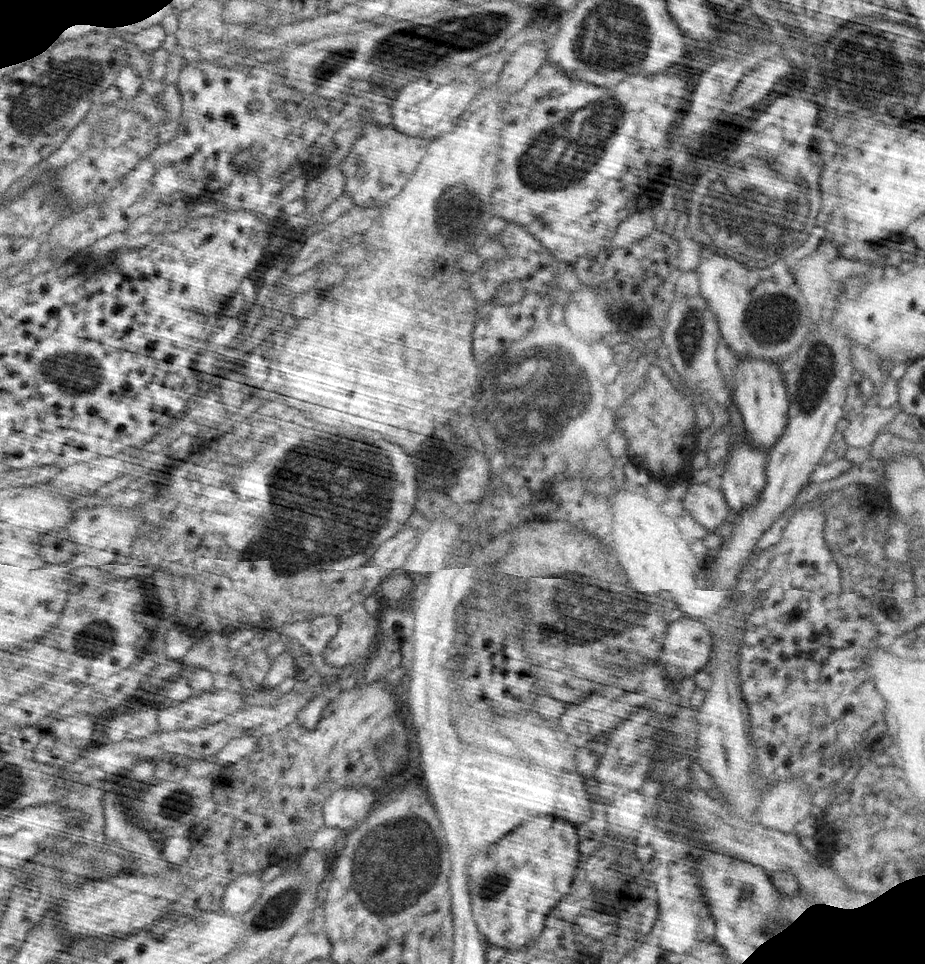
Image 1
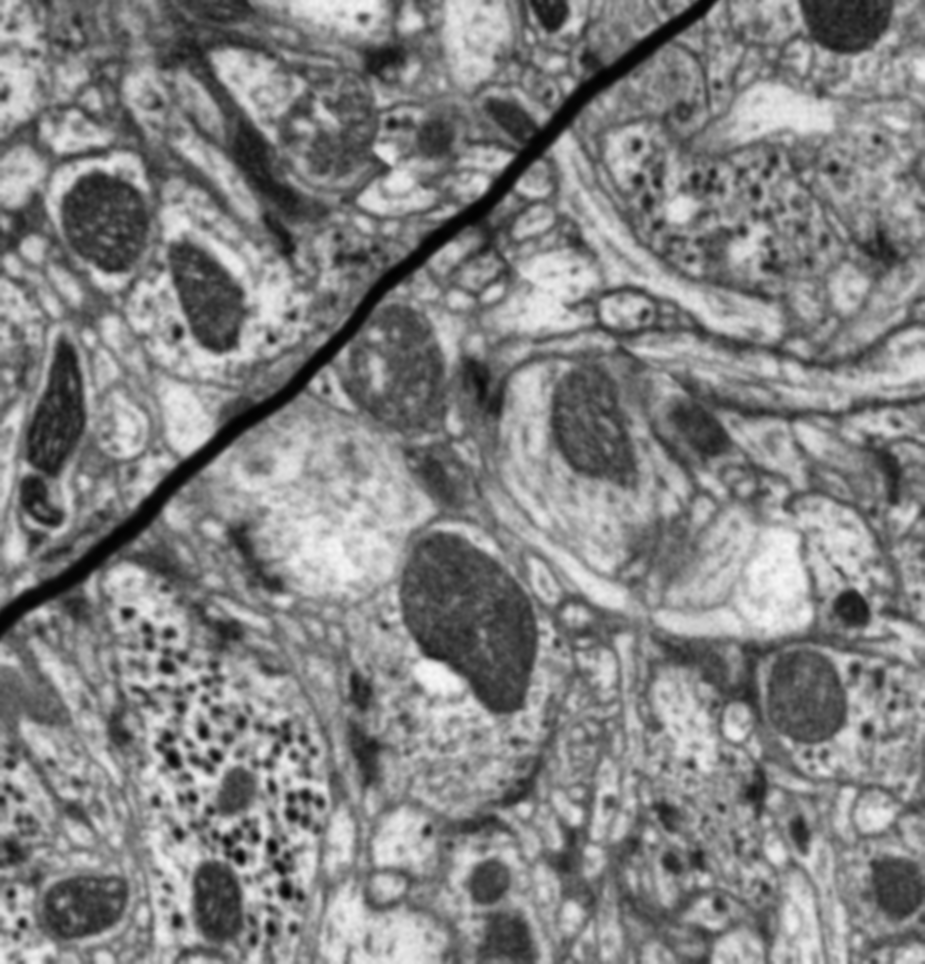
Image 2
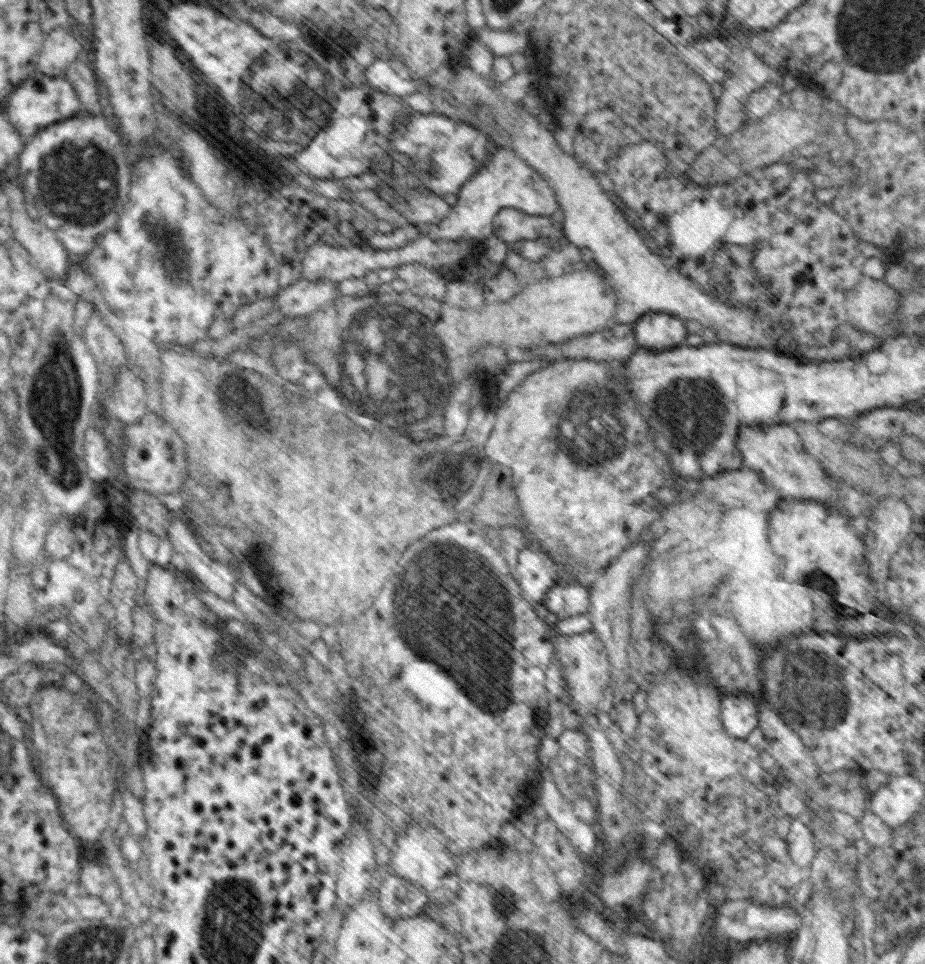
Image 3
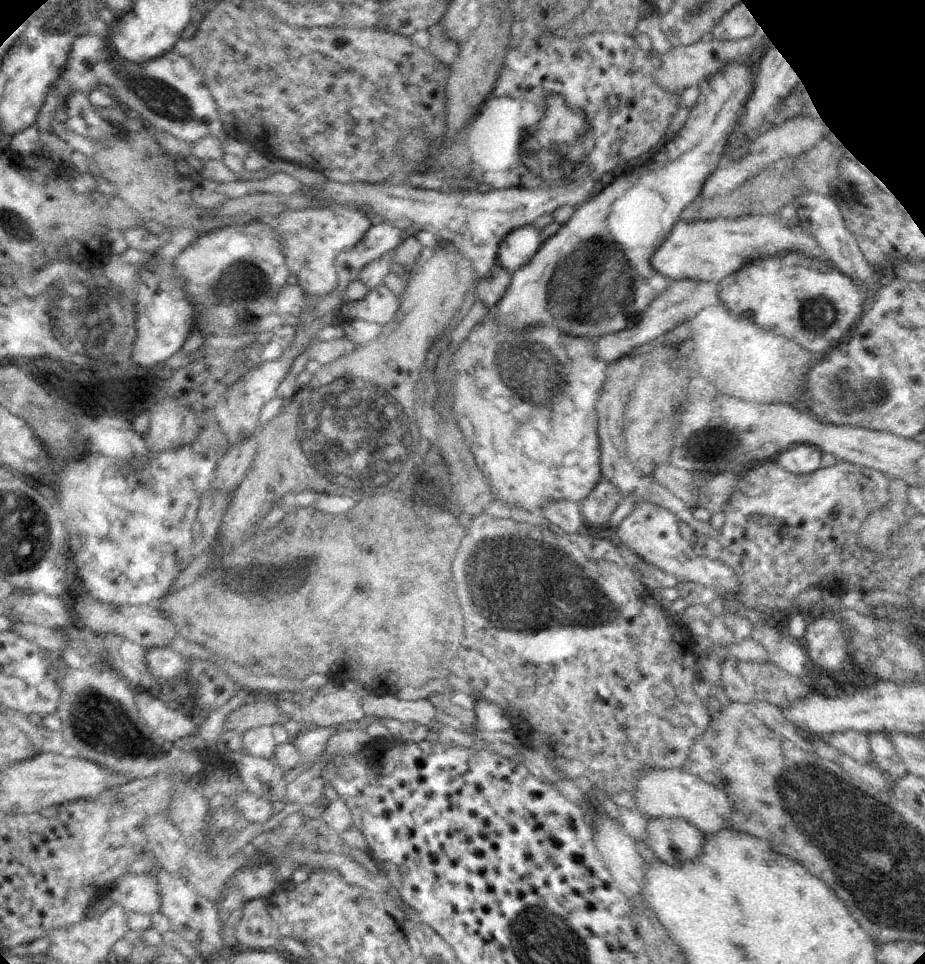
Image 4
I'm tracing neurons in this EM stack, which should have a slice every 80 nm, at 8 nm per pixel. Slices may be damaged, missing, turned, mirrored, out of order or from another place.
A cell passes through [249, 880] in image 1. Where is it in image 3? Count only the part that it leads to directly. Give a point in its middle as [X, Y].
[800, 844]

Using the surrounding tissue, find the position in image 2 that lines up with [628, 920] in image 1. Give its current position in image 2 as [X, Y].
[916, 474]

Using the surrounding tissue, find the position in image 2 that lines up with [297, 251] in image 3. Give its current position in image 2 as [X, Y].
[337, 290]

